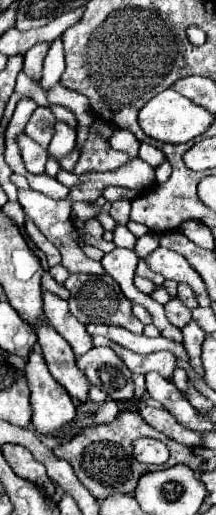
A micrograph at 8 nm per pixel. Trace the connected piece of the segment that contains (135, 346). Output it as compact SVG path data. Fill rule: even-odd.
M88 324L86 330L90 334L100 334L136 354L152 354L152 352L158 352L158 350L169 350L177 358L188 360L187 352L180 343L173 342L164 338L164 336L158 336L158 338L148 338L148 336L136 336L120 326L104 326L104 324Z

